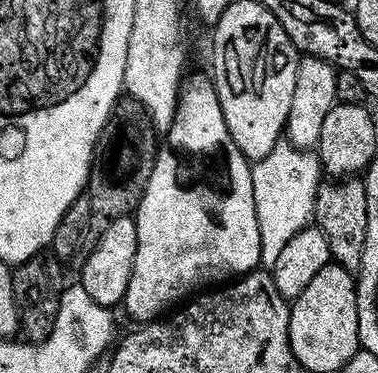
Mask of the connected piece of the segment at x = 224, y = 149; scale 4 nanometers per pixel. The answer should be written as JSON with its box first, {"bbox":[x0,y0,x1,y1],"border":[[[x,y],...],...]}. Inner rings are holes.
{"bbox":[124,76,262,323],"border":[[[206,76],[194,77],[189,81],[190,78],[181,90],[178,107],[174,111],[174,121],[168,130],[171,147],[187,153],[187,157],[178,162],[176,154],[159,152],[154,158],[148,187],[140,199],[134,217],[138,236],[136,259],[132,279],[128,279],[128,291],[124,298],[127,315],[138,321],[134,323],[149,323],[161,318],[167,311],[173,310],[203,287],[237,278],[244,273],[253,273],[259,268],[262,259],[260,223],[256,219],[256,203],[250,174],[251,162],[247,161],[240,147],[236,147],[236,143],[232,141],[232,135],[228,133],[228,123],[224,123],[213,80]]]}

